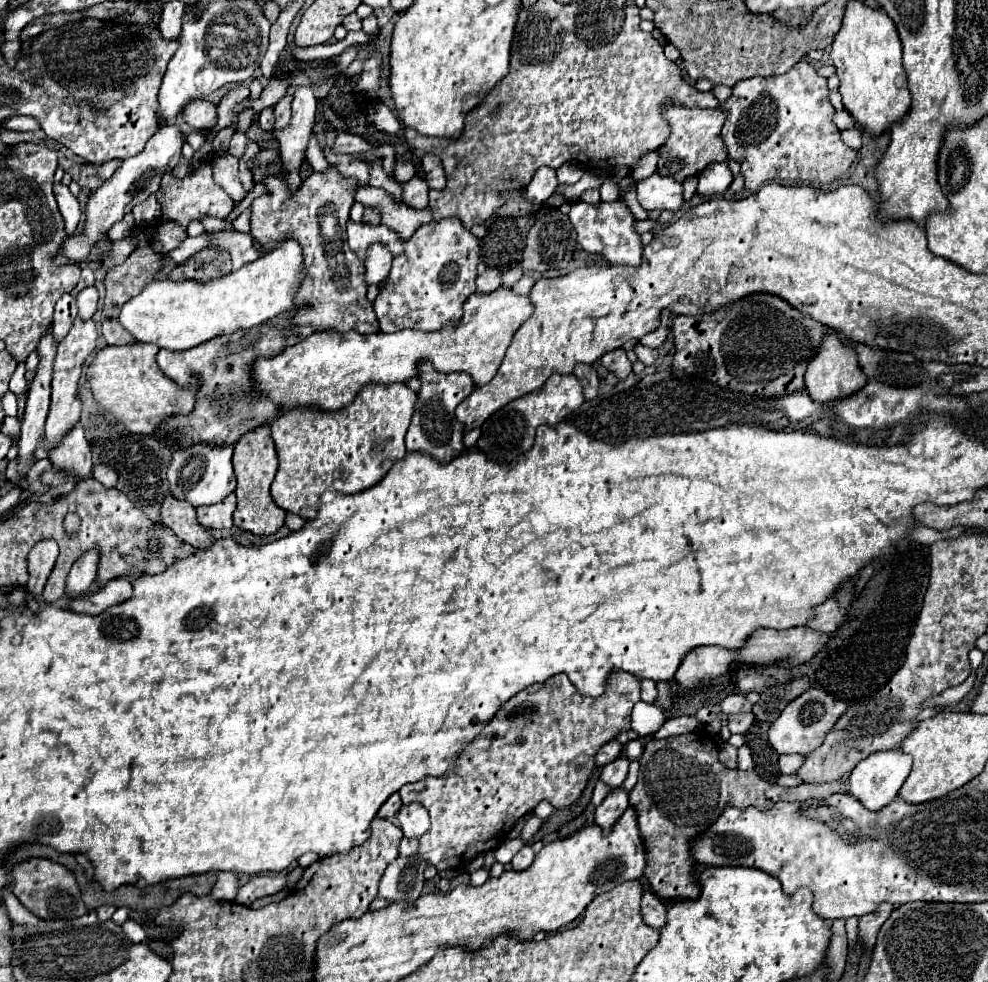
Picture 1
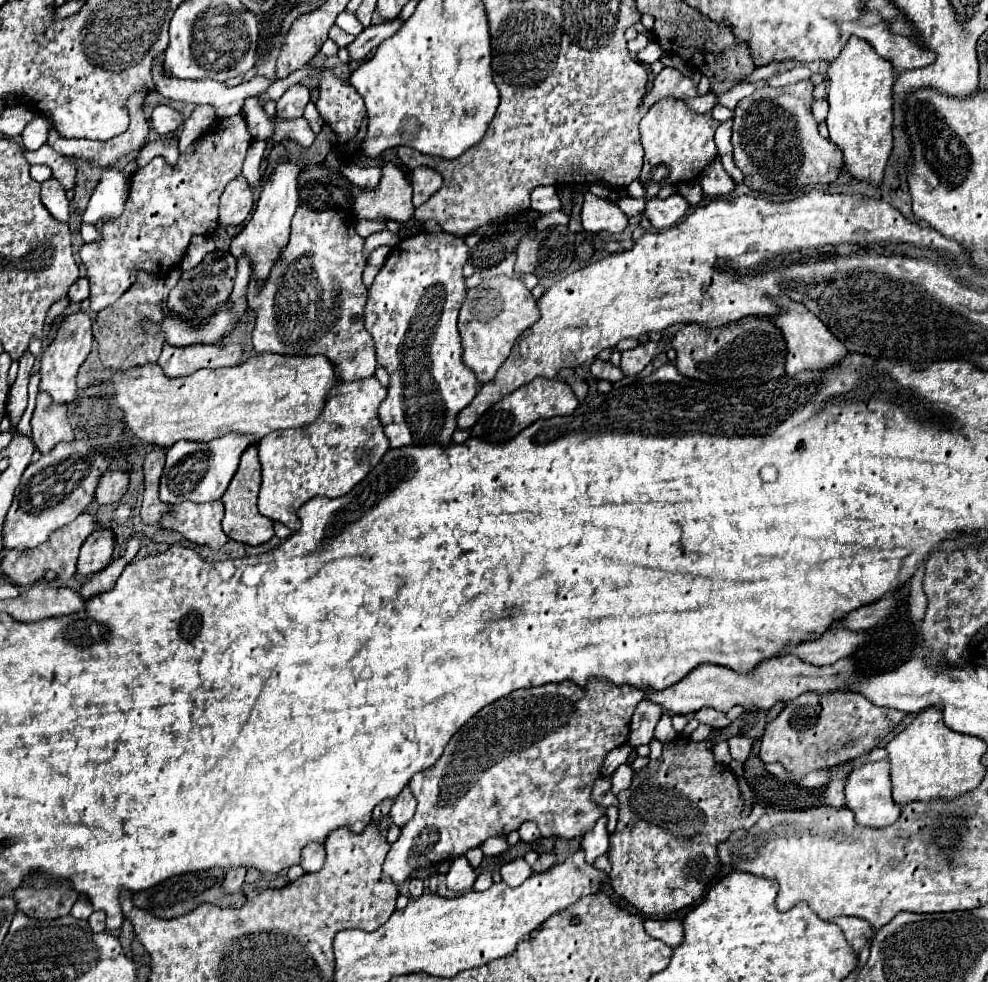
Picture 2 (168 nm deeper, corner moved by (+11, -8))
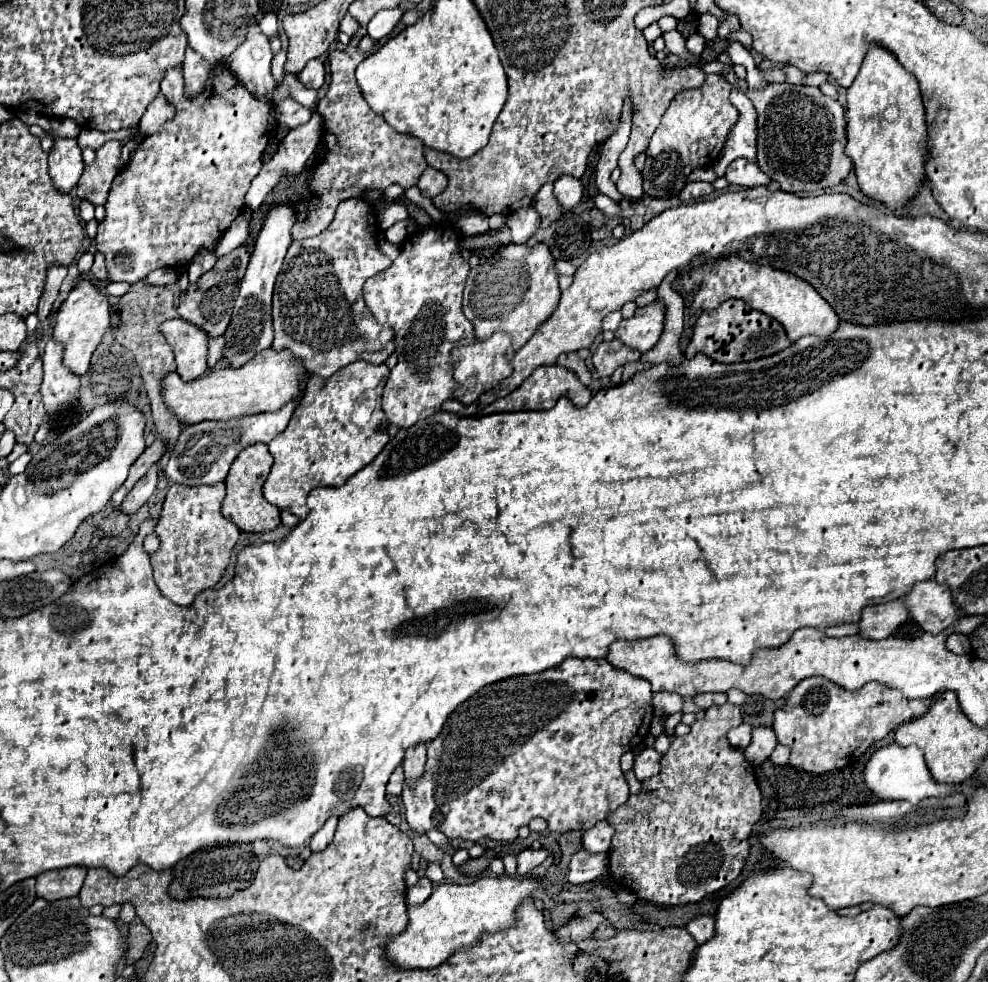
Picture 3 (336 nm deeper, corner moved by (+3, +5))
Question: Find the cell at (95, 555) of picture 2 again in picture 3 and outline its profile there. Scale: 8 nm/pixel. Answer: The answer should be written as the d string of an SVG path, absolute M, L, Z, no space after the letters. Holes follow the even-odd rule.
M153 464L151 470L147 472L147 476L143 476L143 480L139 480L139 482L133 486L133 490L125 496L125 500L123 500L121 508L119 508L123 514L133 516L133 514L147 502L147 498L153 494L153 490L155 490L155 486L157 486L157 474L159 474L159 472L161 472L161 468L159 468L157 464Z

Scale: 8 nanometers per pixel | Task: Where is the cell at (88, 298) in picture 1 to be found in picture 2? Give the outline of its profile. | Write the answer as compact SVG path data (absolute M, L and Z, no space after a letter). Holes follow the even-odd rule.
M233 115L225 117L223 129L219 133L203 133L201 139L187 147L175 165L169 165L163 157L155 157L145 167L139 167L131 175L131 187L129 187L129 199L125 203L125 211L111 221L97 221L97 229L101 231L101 239L93 243L85 243L81 247L81 259L87 269L87 277L91 281L91 309L101 311L115 303L133 281L137 281L137 273L153 273L159 277L165 277L173 267L177 267L187 251L187 245L193 235L213 235L219 227L219 197L225 189L225 185L233 179L233 175L239 175L243 169L243 161L247 155L247 149L253 143L253 137L247 129L247 123L243 117Z

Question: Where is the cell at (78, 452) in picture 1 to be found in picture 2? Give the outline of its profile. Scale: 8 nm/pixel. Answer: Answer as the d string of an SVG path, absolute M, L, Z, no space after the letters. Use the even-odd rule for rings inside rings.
M39 389L37 405L31 417L33 441L39 453L49 453L61 441L73 441L73 429L67 419L67 405L55 405L49 393Z

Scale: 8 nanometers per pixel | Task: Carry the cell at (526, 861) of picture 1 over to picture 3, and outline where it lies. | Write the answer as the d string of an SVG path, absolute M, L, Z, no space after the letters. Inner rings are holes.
M523 850L523 852L519 852L517 854L517 874L519 876L525 876L525 874L529 874L533 868L537 868L545 858L549 856L549 852L547 850Z

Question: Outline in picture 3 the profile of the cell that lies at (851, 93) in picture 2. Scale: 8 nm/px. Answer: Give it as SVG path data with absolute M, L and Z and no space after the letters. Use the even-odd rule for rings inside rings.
M871 44L855 82L847 88L845 156L853 160L859 188L887 204L901 208L925 180L925 112L915 78L883 46Z

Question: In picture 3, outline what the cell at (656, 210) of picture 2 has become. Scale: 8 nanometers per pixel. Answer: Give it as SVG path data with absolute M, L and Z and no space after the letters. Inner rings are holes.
M689 182L681 194L679 194L679 200L681 202L691 202L691 200L697 200L697 198L703 198L707 194L713 192L713 186L709 182Z

